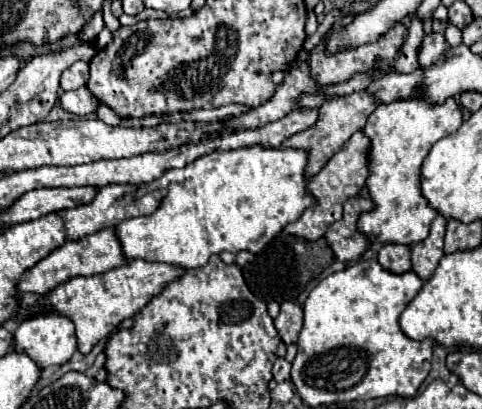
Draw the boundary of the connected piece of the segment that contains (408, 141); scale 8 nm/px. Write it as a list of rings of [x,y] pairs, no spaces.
[[[423,99],[395,101],[379,105],[367,119],[363,133],[369,137],[369,177],[367,189],[371,201],[377,205],[371,211],[359,215],[357,229],[371,243],[405,243],[407,247],[419,243],[429,235],[429,225],[437,213],[427,205],[419,191],[421,163],[429,149],[443,137],[455,133],[463,123],[461,107],[455,99],[447,99],[443,105],[427,105]]]

